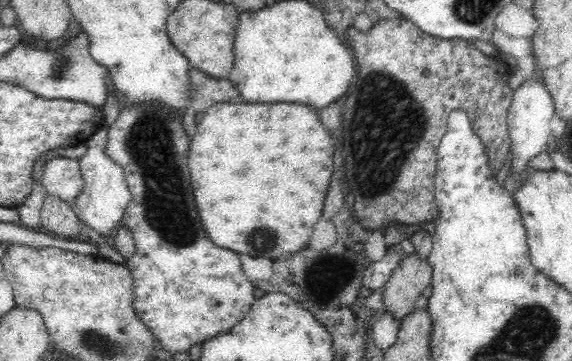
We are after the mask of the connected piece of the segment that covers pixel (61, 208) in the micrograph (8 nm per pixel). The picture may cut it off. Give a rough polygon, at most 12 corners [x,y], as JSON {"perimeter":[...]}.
{"perimeter":[[47,195],[42,230],[79,241],[82,222],[71,203]]}

